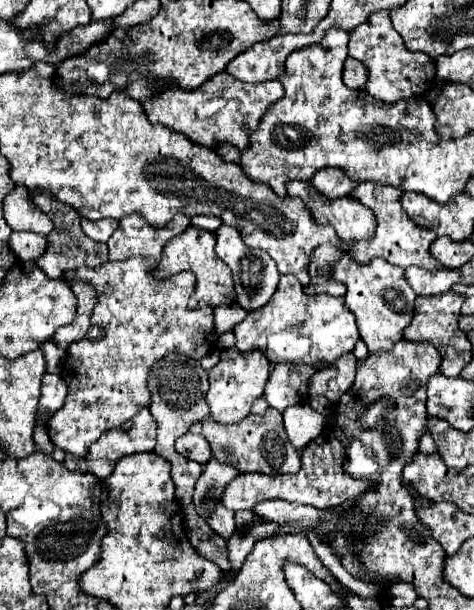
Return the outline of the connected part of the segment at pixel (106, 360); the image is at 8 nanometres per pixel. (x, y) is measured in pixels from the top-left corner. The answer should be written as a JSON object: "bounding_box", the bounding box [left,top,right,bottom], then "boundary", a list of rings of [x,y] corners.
{"bounding_box":[48,258,216,458],"boundary":[[[128,258],[124,262],[106,262],[98,268],[78,268],[64,274],[66,280],[84,280],[96,290],[96,304],[92,310],[90,332],[86,340],[74,342],[64,358],[64,372],[60,374],[68,386],[66,402],[60,410],[56,410],[48,420],[48,434],[54,446],[64,450],[66,454],[84,458],[88,454],[90,444],[94,444],[104,432],[120,426],[130,420],[136,412],[150,404],[148,390],[148,374],[156,362],[160,362],[166,354],[182,354],[194,360],[200,360],[216,346],[214,322],[212,322],[212,306],[190,310],[188,298],[194,290],[194,274],[182,272],[174,274],[166,280],[156,280],[148,272],[148,264],[144,258]]]}

